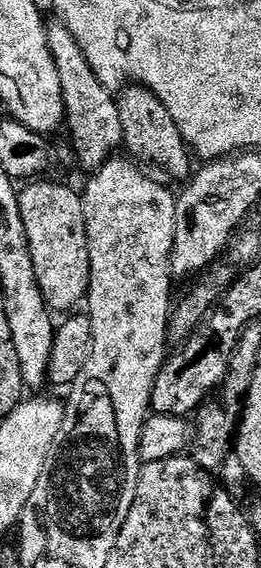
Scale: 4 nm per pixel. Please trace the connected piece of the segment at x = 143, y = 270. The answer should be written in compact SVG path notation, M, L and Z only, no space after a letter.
M112 156L103 163L88 177L91 179L88 180L87 187L81 190L91 273L85 310L93 324L93 348L89 348L89 361L85 364L85 368L87 372L91 372L93 378L105 382L113 394L119 416L119 428L123 434L121 454L123 454L123 462L127 462L127 472L129 472L127 476L131 476L129 480L119 482L119 488L117 484L113 484L113 488L109 488L109 496L117 496L121 508L133 508L141 469L139 441L151 410L151 393L155 377L169 357L169 349L167 350L169 315L173 310L171 248L175 235L176 195L170 194L161 183L146 178L135 167L138 165L130 157L119 157Z

